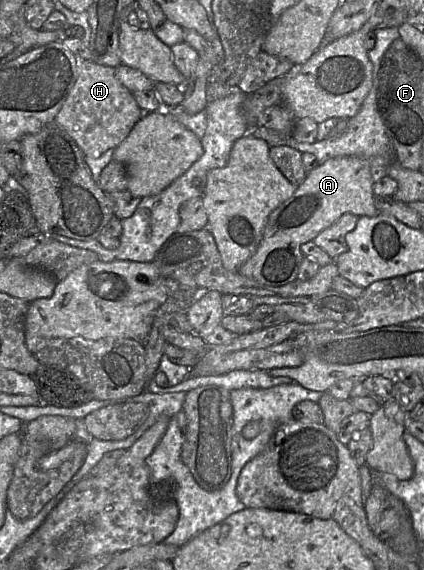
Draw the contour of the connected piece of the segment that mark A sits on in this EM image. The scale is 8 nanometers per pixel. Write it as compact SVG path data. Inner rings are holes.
M342 156L319 164L307 173L292 197L269 215L256 252L239 268L239 273L267 286L283 286L295 281L304 257L302 244L313 241L344 214L358 217L380 214L374 204L373 186L370 161L367 159Z

